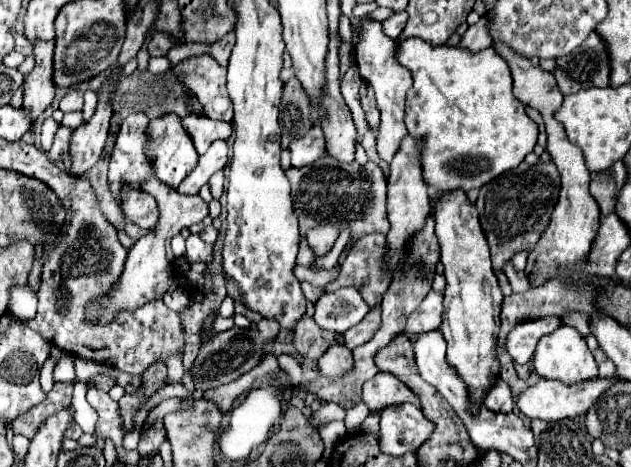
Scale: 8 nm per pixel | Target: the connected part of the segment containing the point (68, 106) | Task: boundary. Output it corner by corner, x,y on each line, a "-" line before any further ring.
71,89
71,91
61,99
59,109
61,109
63,113
67,113
67,111
81,111
81,109
83,109
83,93
77,91
77,89

